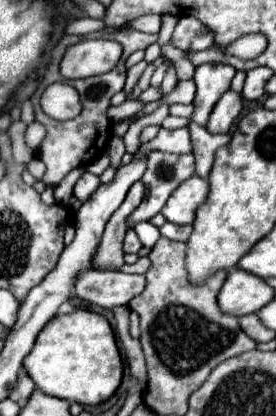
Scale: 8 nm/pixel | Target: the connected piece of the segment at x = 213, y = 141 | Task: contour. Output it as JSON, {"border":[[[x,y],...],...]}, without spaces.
{"border":[[[189,122],[189,132],[191,132],[191,142],[193,142],[193,156],[195,156],[195,168],[201,178],[207,178],[213,166],[213,156],[215,150],[223,144],[227,144],[231,138],[229,134],[213,134],[201,124]]]}

